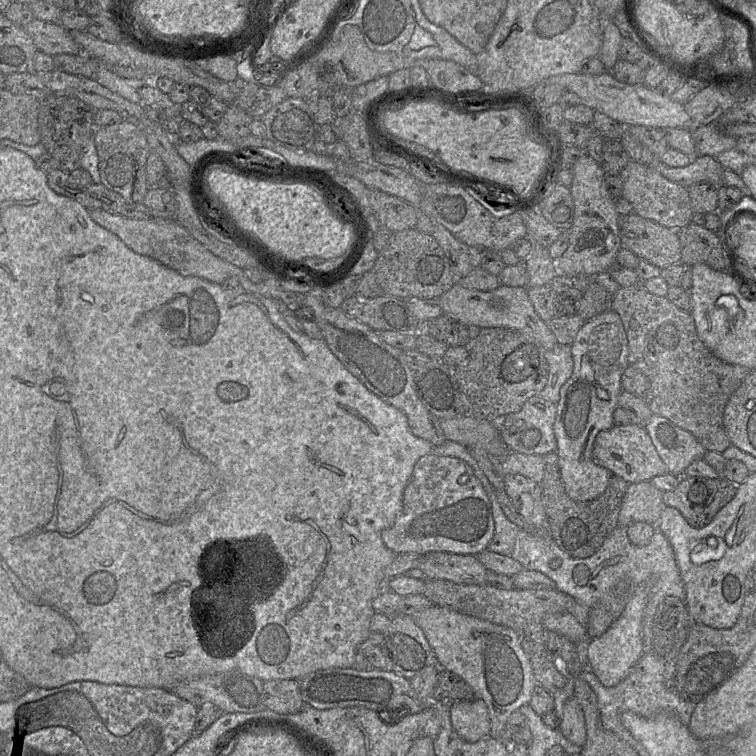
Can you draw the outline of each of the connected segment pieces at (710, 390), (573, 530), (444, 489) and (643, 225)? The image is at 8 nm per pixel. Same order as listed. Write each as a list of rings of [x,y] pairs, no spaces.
[[[643,283],[620,288],[612,296],[611,309],[619,314],[627,335],[628,365],[643,373],[650,382],[645,401],[652,413],[665,417],[690,432],[706,451],[723,453],[731,445],[724,428],[725,407],[751,370],[744,366],[729,364],[715,356],[699,339],[690,312],[680,309],[667,297],[650,293],[644,288]]]
[[[556,452],[543,456],[544,477],[541,482],[542,498],[547,515],[547,532],[573,558],[587,558],[595,554],[612,531],[618,526],[622,500],[629,485],[621,477],[611,474],[604,492],[590,501],[571,499],[564,488]]]
[[[429,454],[415,464],[403,493],[403,509],[394,524],[381,532],[385,546],[401,554],[433,552],[475,555],[487,550],[495,531],[487,493],[463,460]]]
[[[632,212],[619,219],[619,234],[622,247],[633,252],[641,261],[660,269],[681,263],[681,243],[677,230],[661,226]]]

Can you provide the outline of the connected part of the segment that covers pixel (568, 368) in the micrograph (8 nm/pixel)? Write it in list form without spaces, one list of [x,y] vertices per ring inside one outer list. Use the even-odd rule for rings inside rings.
[[[556,345],[545,351],[548,363],[548,379],[543,390],[538,394],[544,400],[557,404],[560,399],[560,388],[572,376],[574,361],[571,345]]]

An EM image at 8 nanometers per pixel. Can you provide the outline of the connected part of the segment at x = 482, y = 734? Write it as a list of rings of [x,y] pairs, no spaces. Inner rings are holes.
[[[483,700],[454,701],[449,708],[452,727],[463,740],[475,743],[490,736],[489,712]]]

